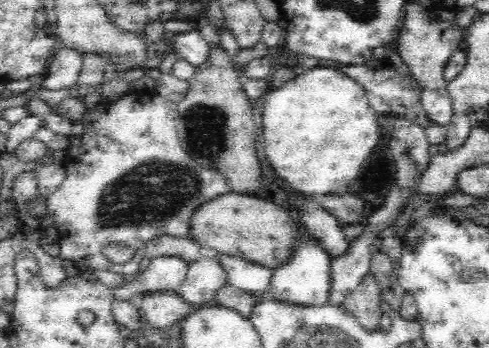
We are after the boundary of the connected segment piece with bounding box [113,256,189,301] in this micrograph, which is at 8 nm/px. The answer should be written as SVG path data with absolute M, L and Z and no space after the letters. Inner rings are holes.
M158 256L144 263L141 272L113 290L114 300L142 298L146 292L175 291L186 278L189 264L178 257Z

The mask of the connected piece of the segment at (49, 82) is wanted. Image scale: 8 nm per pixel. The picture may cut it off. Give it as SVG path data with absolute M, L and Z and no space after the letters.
M59 46L45 68L45 72L36 81L35 88L62 90L72 88L80 76L82 53L64 46Z

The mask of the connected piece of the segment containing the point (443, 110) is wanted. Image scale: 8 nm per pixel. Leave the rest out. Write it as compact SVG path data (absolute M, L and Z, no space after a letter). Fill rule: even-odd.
M414 1L405 5L404 28L399 32L394 46L394 56L401 61L408 72L420 85L420 104L430 122L446 126L453 115L452 101L447 91L447 80L443 77L443 68L447 58L454 50L458 50L458 44L464 40L464 29L454 27L448 21L432 21L428 12Z

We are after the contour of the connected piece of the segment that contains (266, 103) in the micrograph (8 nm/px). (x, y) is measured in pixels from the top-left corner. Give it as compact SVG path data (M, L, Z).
M314 68L266 93L258 106L260 140L264 146L266 160L274 173L295 192L317 198L325 195L346 194L350 184L356 180L358 168L364 158L372 154L380 142L384 123L370 108L364 89L332 68Z

